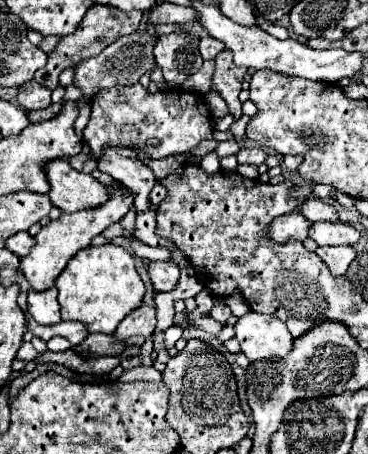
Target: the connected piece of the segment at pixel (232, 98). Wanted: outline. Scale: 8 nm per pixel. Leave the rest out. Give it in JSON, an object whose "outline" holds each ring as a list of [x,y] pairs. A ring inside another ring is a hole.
{"outline":[[[222,51],[214,57],[216,61],[216,67],[214,67],[214,77],[212,77],[212,87],[214,91],[218,91],[224,101],[228,103],[228,109],[230,109],[230,115],[236,119],[240,119],[243,115],[242,103],[240,103],[239,94],[242,89],[242,79],[246,75],[246,69],[242,67],[236,67],[232,63],[232,53],[230,51]]]}

